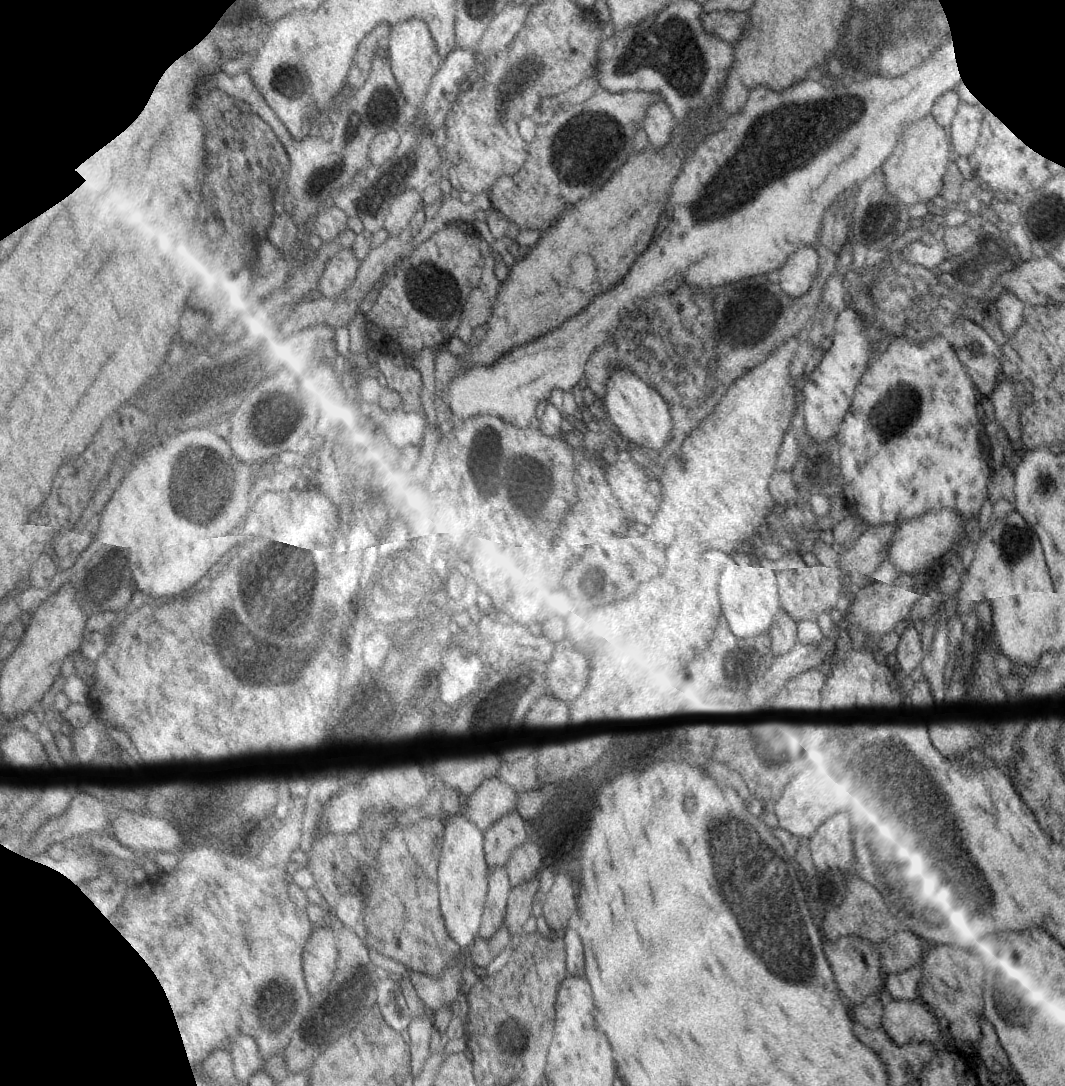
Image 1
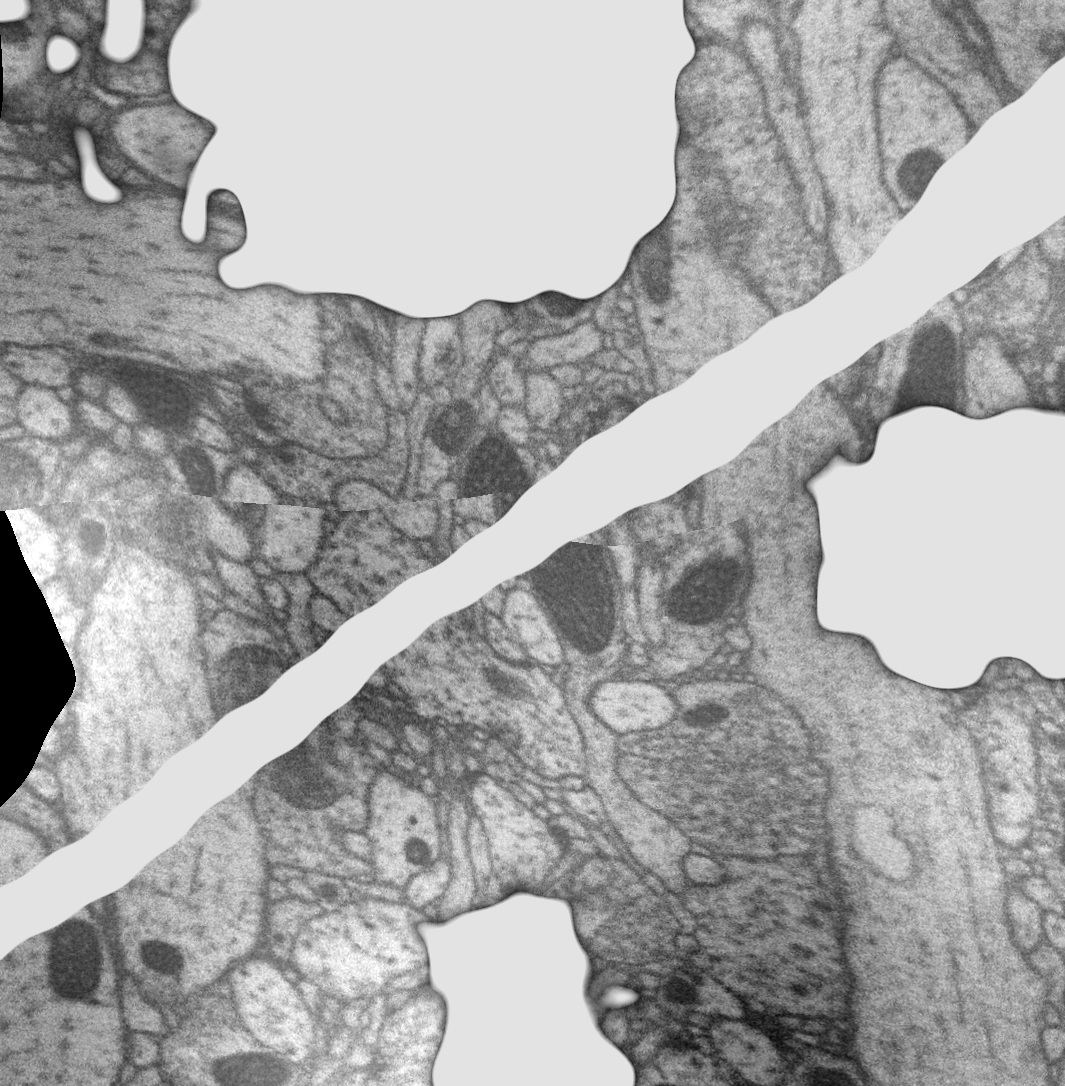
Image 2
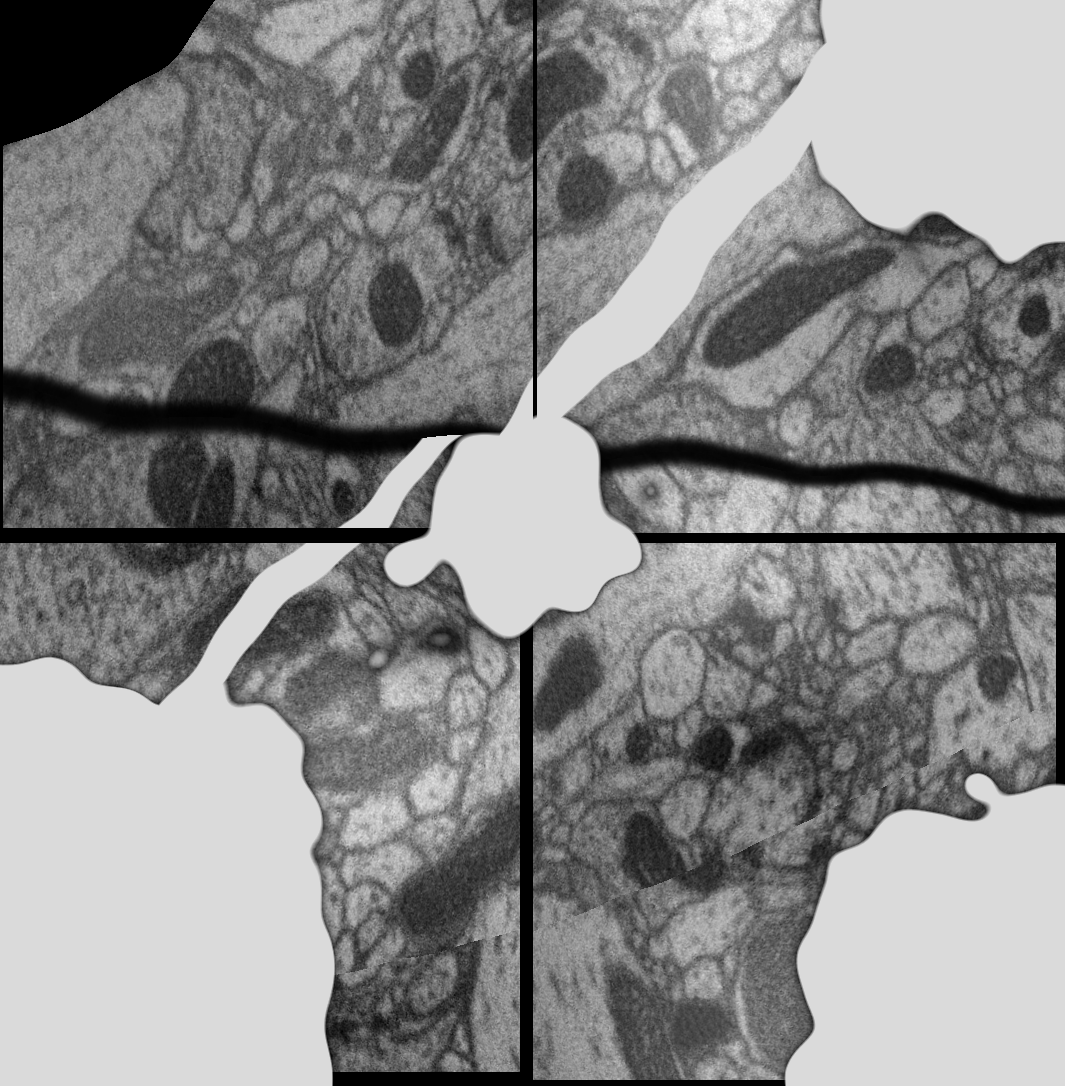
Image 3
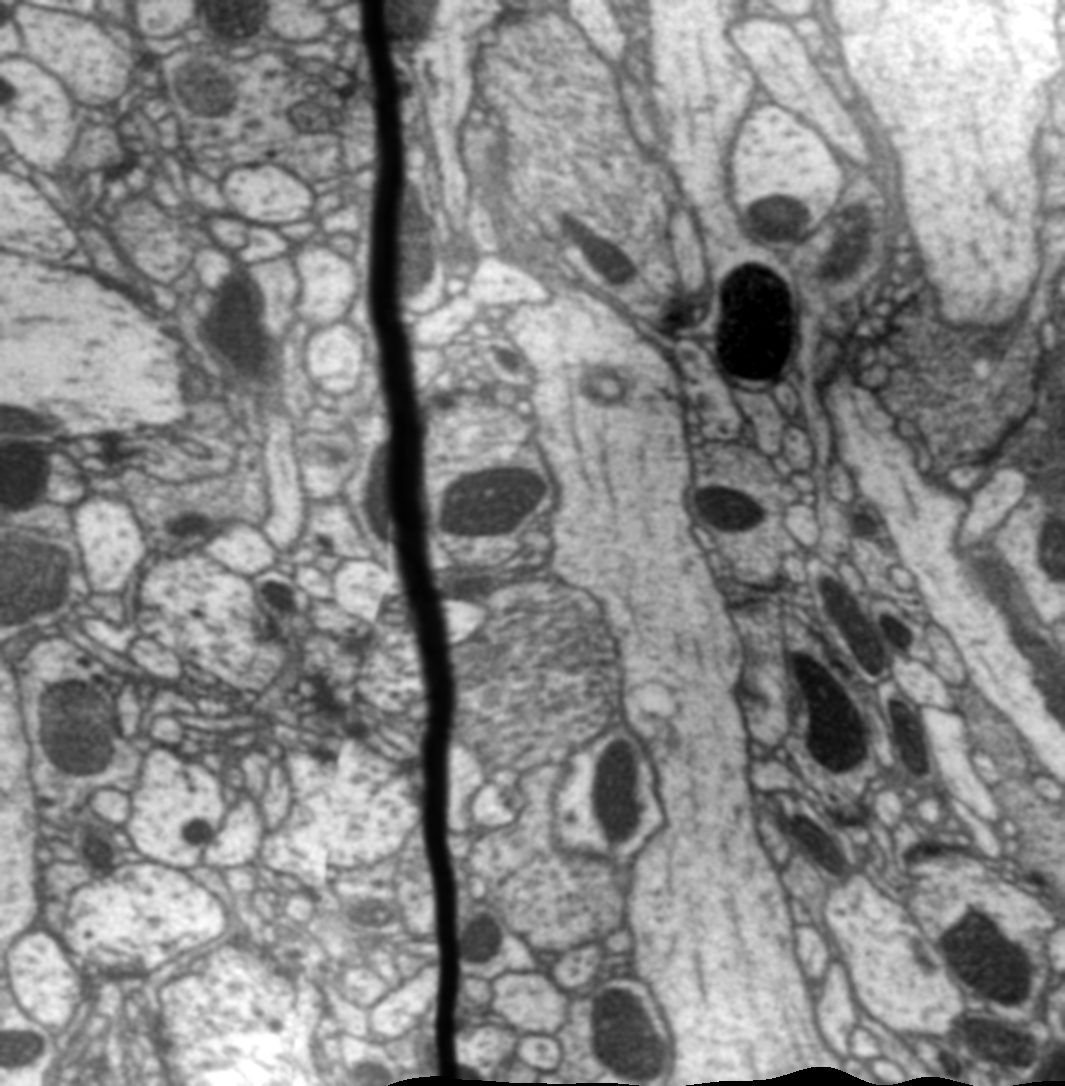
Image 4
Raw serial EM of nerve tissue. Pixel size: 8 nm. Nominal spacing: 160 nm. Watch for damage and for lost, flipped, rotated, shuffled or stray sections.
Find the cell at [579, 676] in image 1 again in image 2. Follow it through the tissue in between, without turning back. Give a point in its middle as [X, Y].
[512, 425]

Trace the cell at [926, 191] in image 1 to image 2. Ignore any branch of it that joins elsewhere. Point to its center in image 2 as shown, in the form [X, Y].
[749, 1048]

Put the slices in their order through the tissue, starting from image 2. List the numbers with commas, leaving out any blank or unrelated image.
2, 4, 3, 1

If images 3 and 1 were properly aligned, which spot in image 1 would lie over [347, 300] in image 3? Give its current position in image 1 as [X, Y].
[377, 298]

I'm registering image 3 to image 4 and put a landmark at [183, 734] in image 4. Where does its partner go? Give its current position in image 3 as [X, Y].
[897, 758]

